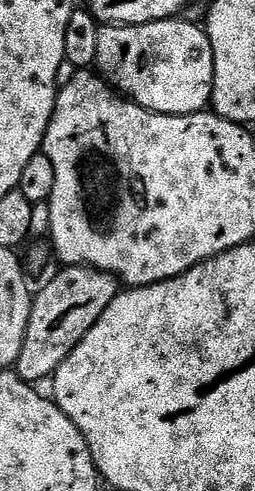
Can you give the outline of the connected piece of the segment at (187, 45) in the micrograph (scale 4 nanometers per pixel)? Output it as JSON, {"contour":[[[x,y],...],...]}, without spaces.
{"contour":[[[178,17],[134,27],[105,25],[98,35],[96,70],[124,98],[160,115],[196,115],[206,110],[213,94],[213,50],[204,26],[196,27],[185,17]]]}

